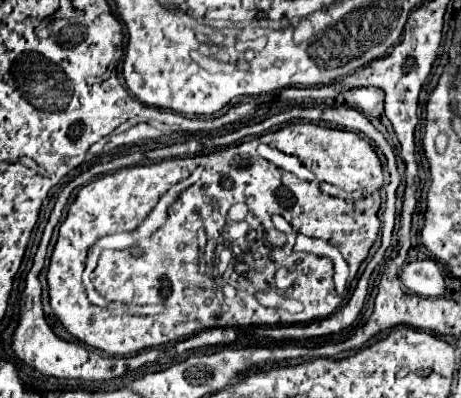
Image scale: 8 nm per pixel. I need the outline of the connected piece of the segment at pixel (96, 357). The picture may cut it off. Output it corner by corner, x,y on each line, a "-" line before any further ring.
71,180
63,192
59,194
55,206
53,206
53,212
51,212
51,218
45,226
39,248
37,248
37,254
35,254
35,262
33,262
33,268
29,270
27,274
27,284
25,284
25,290
23,290
23,298
27,304
21,306
21,320
19,320
19,326
13,334
13,350
17,354
19,360
35,366
41,374
45,376
55,376
55,378
81,378
81,380
111,380
111,378
117,378
123,374
123,366
125,370
135,370
143,364
153,362
161,355
159,349
148,349
142,351
135,356
103,356
99,352
93,352
93,350
87,350
85,346
77,344
77,342
67,342
67,340
61,340
59,336
55,336
55,332
51,330
51,326
47,324
45,320
45,314
43,314
43,302
41,302
41,280
39,280
39,272
45,264
45,258
47,258
47,246
49,246
54,228
59,224
61,220
61,210
63,206
67,204
71,192
75,188
79,188
81,182
77,180

